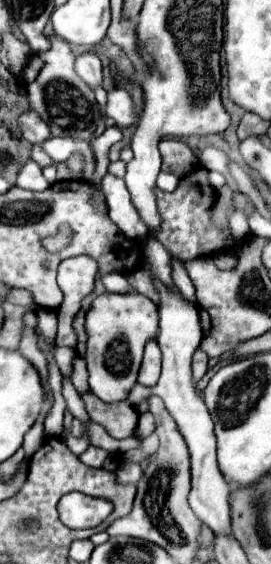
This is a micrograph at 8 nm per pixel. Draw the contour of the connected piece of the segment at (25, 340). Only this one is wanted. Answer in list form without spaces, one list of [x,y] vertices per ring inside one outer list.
[[[24,328],[24,336],[22,336],[22,342],[20,342],[18,350],[20,350],[20,354],[24,352],[24,356],[40,370],[42,378],[46,380],[46,374],[48,374],[46,366],[48,366],[48,362],[46,362],[46,356],[40,352],[40,348],[36,344],[36,332],[32,328]]]

